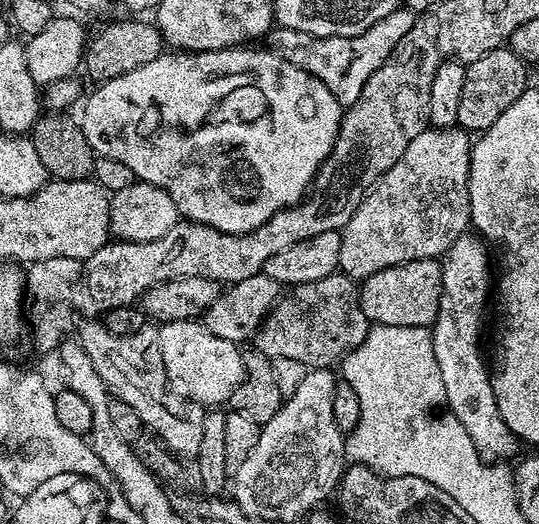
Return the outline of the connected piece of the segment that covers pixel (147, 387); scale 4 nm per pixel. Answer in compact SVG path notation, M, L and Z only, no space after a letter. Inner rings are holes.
M86 320L77 327L76 341L84 348L84 352L88 352L92 368L100 372L100 380L104 380L111 395L132 404L143 427L167 450L183 456L198 455L206 410L197 402L189 400L166 402L168 383L164 372L164 356L158 347L158 335L153 325L147 324L132 336L112 336L112 332L108 332L101 321Z

